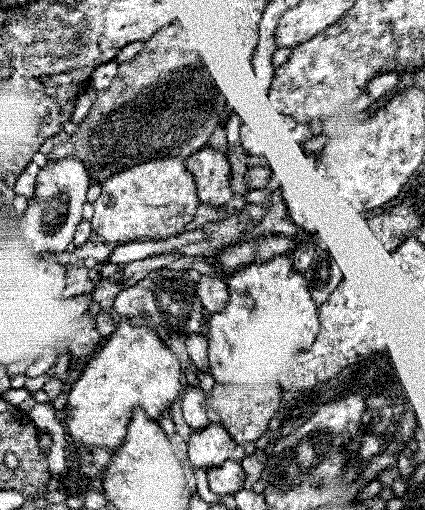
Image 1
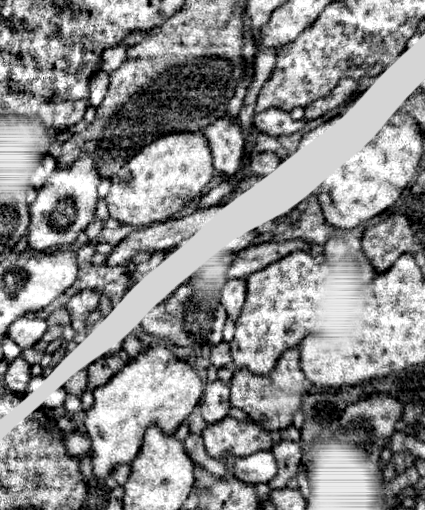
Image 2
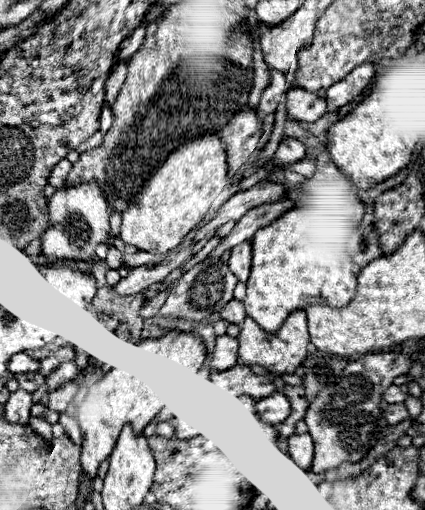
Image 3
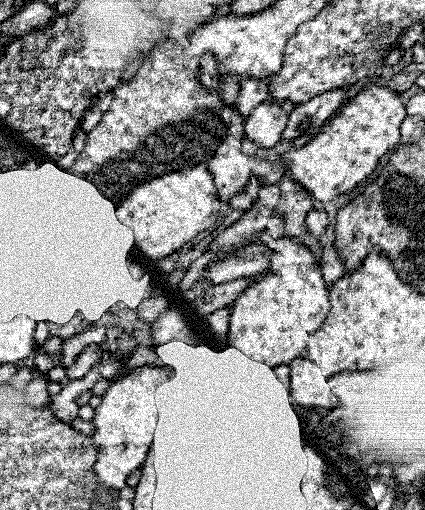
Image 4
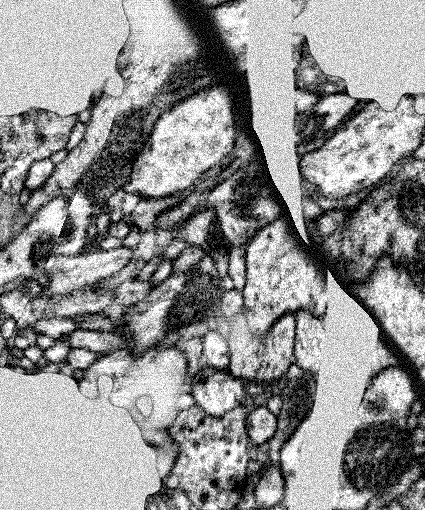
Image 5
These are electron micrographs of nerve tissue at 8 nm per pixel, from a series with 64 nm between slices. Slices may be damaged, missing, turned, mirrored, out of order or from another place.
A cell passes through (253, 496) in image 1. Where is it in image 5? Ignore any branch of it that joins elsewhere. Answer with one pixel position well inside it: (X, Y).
(269, 490)

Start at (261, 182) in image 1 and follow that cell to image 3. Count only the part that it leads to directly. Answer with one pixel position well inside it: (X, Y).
(292, 151)

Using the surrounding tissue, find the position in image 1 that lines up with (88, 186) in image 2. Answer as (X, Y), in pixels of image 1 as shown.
(74, 194)

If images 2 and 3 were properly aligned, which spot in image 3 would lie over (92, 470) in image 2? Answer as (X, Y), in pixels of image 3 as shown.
(83, 460)

